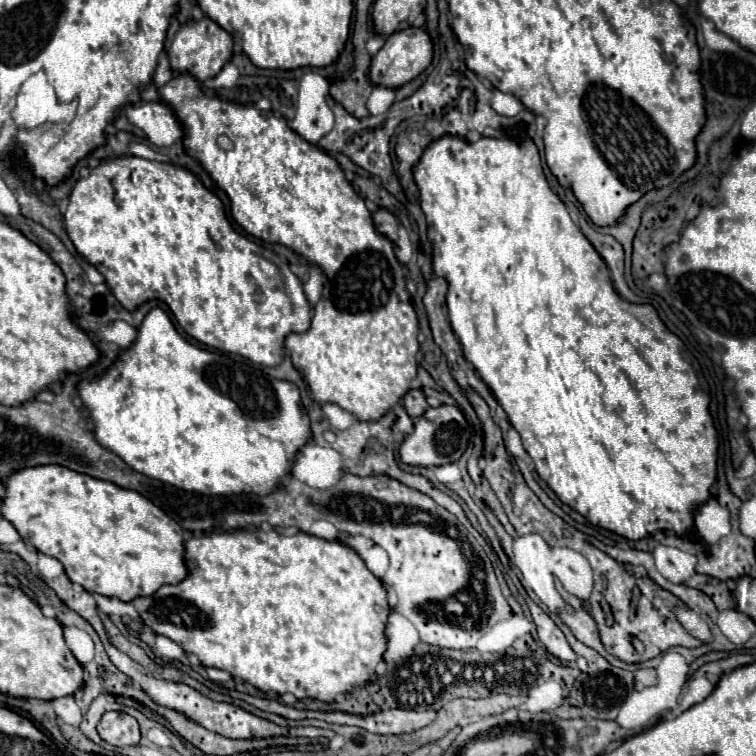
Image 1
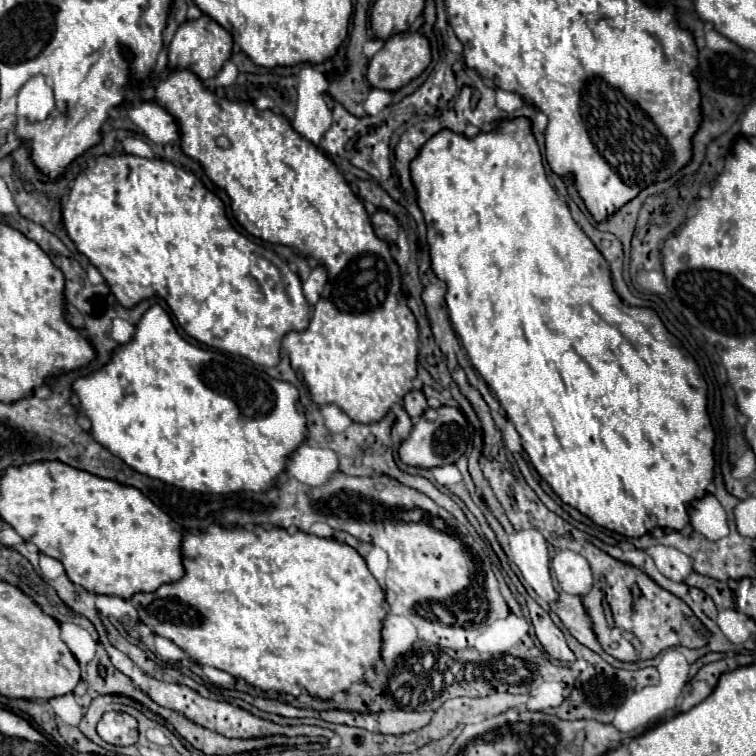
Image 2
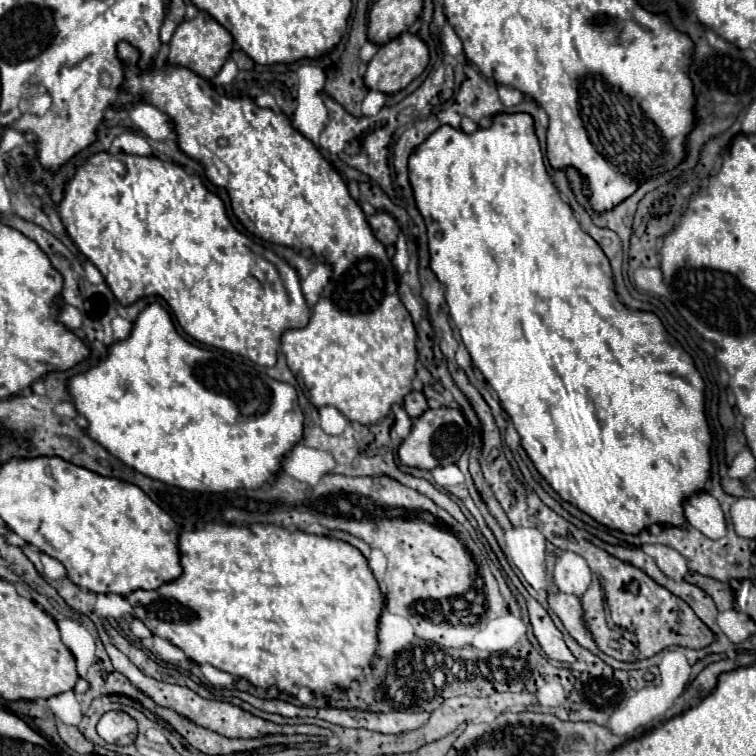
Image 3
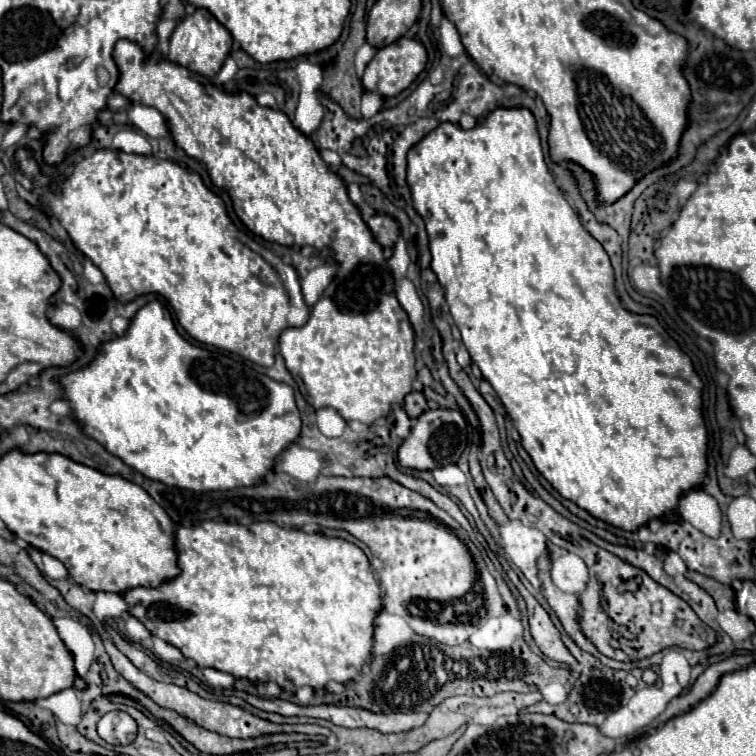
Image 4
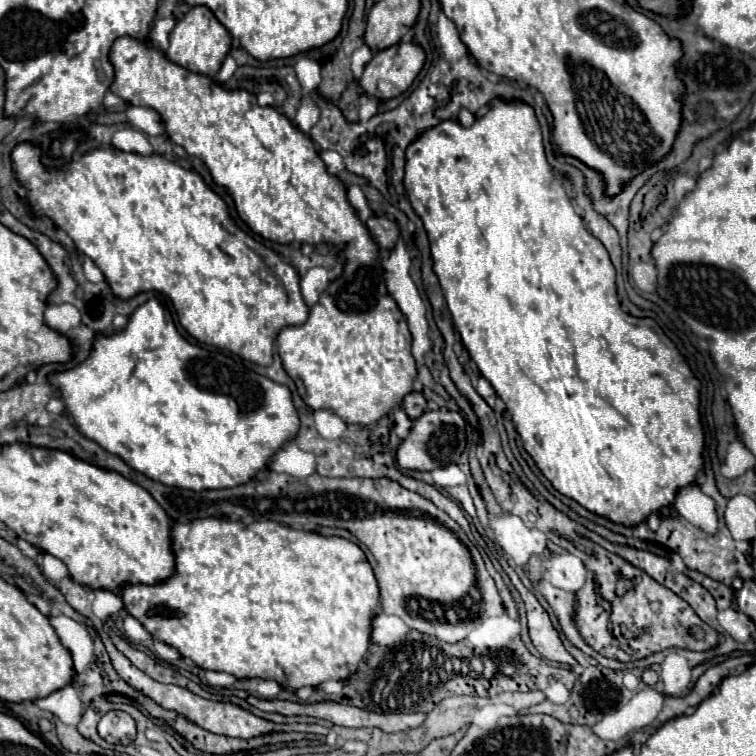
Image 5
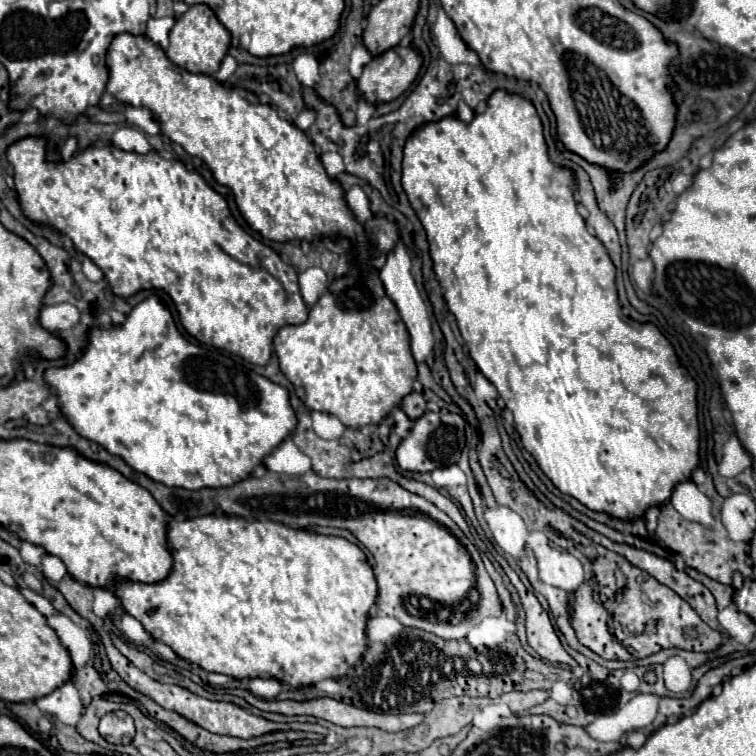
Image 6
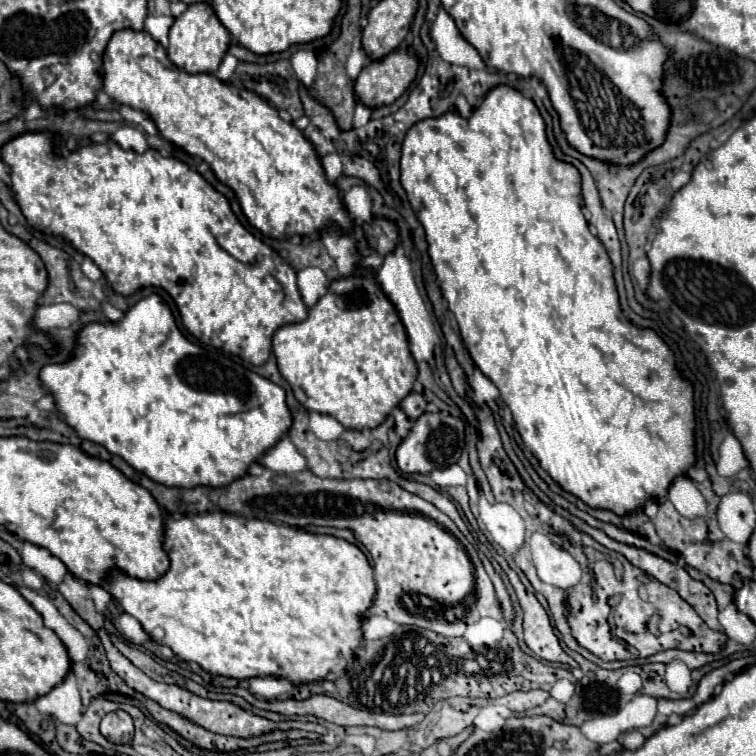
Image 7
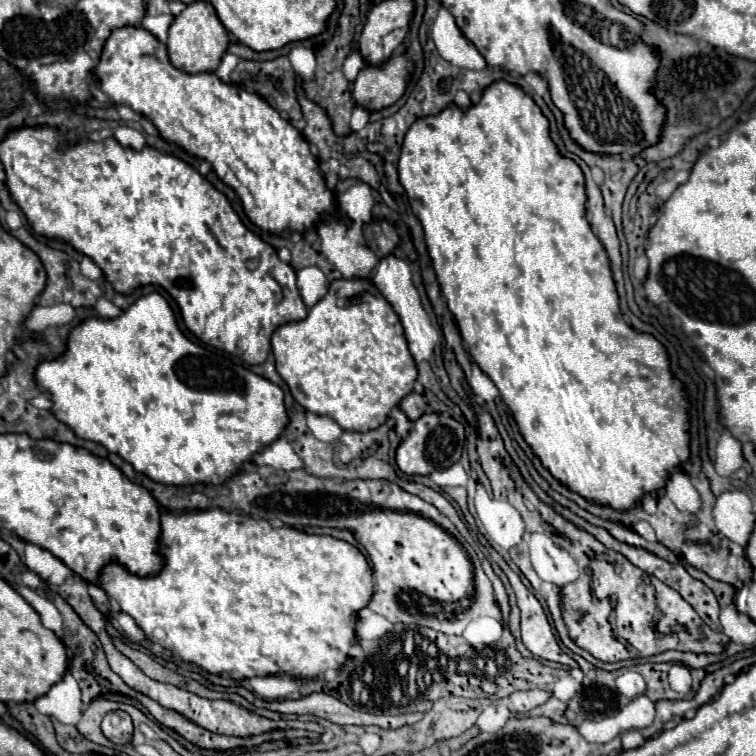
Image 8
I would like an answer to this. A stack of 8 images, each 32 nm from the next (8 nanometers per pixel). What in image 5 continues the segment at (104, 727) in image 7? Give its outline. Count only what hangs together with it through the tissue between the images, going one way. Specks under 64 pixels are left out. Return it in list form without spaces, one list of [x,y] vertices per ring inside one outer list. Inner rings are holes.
[[[108,712],[102,716],[98,732],[108,744],[132,744],[136,738],[136,722],[126,712]]]

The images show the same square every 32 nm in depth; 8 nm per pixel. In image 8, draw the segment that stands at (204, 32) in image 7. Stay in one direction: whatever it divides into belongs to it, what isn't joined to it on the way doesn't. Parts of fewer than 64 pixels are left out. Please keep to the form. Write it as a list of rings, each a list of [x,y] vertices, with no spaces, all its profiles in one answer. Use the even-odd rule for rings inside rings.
[[[192,2],[186,6],[182,14],[178,14],[168,30],[168,56],[170,62],[188,72],[188,74],[198,74],[198,72],[214,72],[226,54],[226,48],[230,44],[226,28],[220,24],[216,10],[208,2]]]

